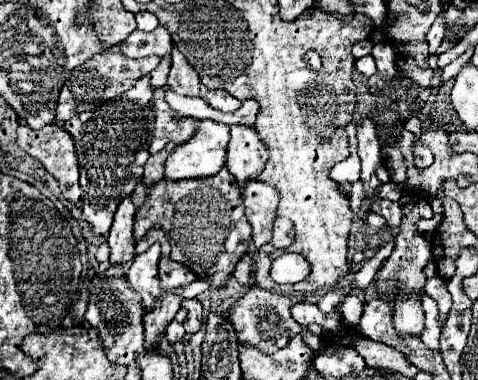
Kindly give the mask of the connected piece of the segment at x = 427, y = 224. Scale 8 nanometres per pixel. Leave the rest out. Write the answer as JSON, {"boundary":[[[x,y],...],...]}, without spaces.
{"boundary":[[[435,214],[431,219],[421,219],[418,224],[418,230],[421,233],[435,232],[439,227],[442,218],[442,214]]]}

